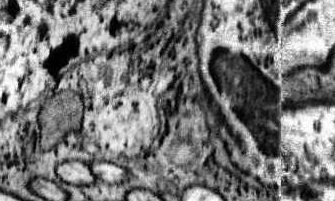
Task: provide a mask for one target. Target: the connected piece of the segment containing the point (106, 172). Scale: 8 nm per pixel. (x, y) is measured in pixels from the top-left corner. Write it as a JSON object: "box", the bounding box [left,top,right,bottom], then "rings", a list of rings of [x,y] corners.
{"box":[91,161,129,183],"rings":[[[95,161],[91,163],[93,173],[97,175],[97,179],[105,181],[105,183],[121,183],[127,181],[129,171],[125,167],[119,167],[115,163],[107,163],[107,161]]]}

